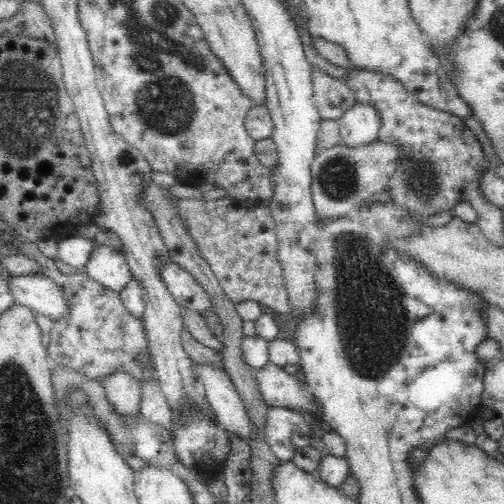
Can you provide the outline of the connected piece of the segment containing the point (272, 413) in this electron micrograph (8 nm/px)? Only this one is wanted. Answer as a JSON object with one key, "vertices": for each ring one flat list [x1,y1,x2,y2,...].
{"vertices":[[268,407,265,425,266,442,279,461,292,461,299,448,310,445,314,433,298,411,284,407]]}

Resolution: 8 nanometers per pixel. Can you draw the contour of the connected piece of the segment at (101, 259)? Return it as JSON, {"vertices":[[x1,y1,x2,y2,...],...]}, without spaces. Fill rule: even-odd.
{"vertices":[[102,244,96,245,92,250,90,260,83,271,95,282,115,292,122,292,124,286,132,280,132,272,125,254]]}

